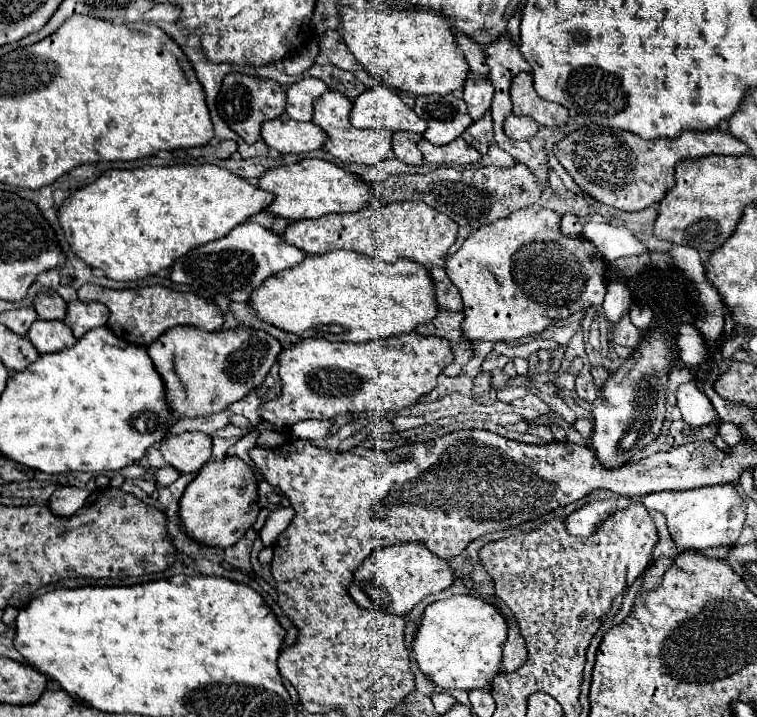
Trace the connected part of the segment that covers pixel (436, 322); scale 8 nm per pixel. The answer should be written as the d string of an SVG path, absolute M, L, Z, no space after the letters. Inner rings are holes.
M439 311L435 319L431 319L431 329L429 325L419 325L417 331L421 335L437 335L437 337L445 337L447 341L467 341L461 333L461 321L463 321L463 313L461 311Z

